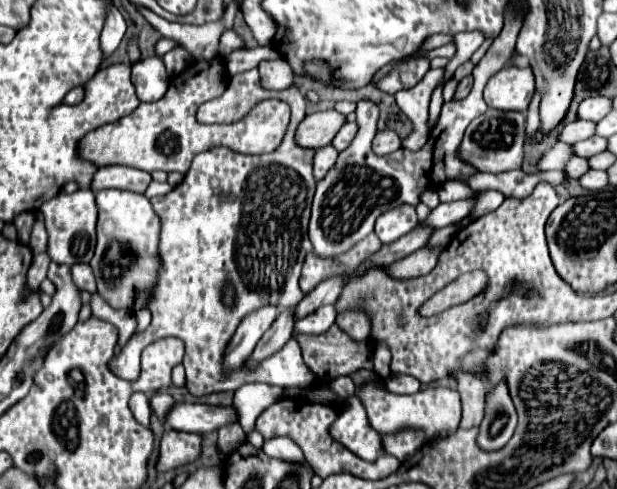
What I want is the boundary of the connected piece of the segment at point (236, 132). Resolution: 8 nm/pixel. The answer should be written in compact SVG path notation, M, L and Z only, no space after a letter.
M217 57L213 61L195 61L189 69L175 79L165 97L157 103L141 103L131 115L97 127L87 133L79 145L77 153L83 161L97 167L105 165L127 165L141 171L179 171L187 173L193 157L205 149L223 145L237 153L269 153L275 151L285 135L289 123L289 105L283 101L261 101L245 119L233 125L201 125L195 119L195 111L201 103L219 97L227 87L227 73L223 61Z

